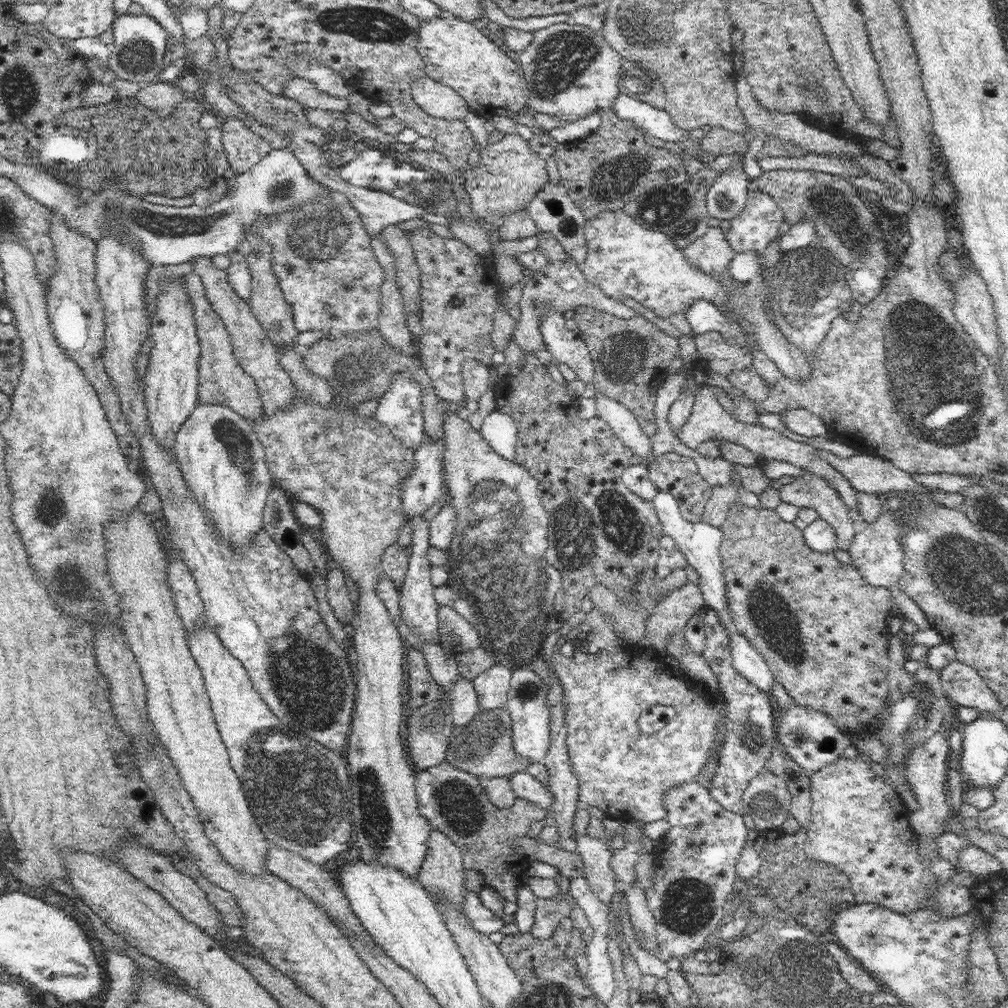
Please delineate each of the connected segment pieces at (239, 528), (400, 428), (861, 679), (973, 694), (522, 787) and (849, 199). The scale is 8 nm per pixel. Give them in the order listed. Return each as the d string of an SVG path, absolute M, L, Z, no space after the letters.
M198 402L192 414L189 414L180 430L177 430L172 451L177 457L178 467L184 473L189 490L200 503L200 507L209 513L222 541L233 550L243 548L246 552L252 544L251 539L263 529L265 503L273 488L273 478L269 473L264 447L249 422L228 406Z
M400 372L400 374L392 380L390 388L379 398L378 408L376 408L374 414L376 420L390 427L392 435L400 439L400 441L402 441L406 447L412 449L412 451L415 451L418 446L420 446L422 440L426 438L423 421L426 409L421 404L421 398L421 388L419 384L412 382L407 372Z
M736 501L730 506L730 512L724 525L721 527L723 539L720 544L720 559L722 560L722 572L726 587L726 598L729 608L729 615L734 622L734 627L738 634L748 639L748 642L762 655L766 664L770 667L774 678L780 682L786 689L786 692L792 696L795 703L810 708L816 712L824 712L835 722L835 725L844 733L855 736L866 736L872 734L872 728L876 724L876 718L883 709L884 700L889 692L889 686L886 683L888 676L888 666L890 664L890 655L888 654L888 644L891 633L889 632L889 622L886 620L892 610L896 610L897 604L889 588L872 586L866 583L862 574L850 564L844 564L836 558L836 554L820 553L812 548L807 548L803 539L803 532L794 524L785 522L780 514L769 509L761 507L751 508L746 504Z
M958 660L951 661L940 670L940 680L950 702L975 707L982 716L989 714L999 718L1004 710L994 691L970 665Z
M528 771L510 777L510 785L512 785L512 789L514 789L514 793L518 798L534 802L547 813L554 812L554 793L552 793L550 787L542 784Z
M772 170L762 172L758 177L759 192L769 194L780 208L780 217L794 226L800 220L809 220L815 228L814 242L820 244L822 250L830 252L846 267L845 277L851 288L852 296L863 306L868 305L882 290L882 282L887 270L894 265L895 260L890 256L884 243L884 227L872 212L868 203L862 200L862 195L846 177L814 170Z

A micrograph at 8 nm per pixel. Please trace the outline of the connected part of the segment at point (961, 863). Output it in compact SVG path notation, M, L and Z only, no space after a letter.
M970 845L958 853L956 866L960 870L974 873L977 880L992 878L1003 871L1000 861L995 856L976 845Z

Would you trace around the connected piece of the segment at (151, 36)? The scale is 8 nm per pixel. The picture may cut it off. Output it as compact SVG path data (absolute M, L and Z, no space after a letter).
M145 13L140 16L130 14L118 15L111 30L114 29L115 40L107 47L110 51L108 63L110 69L120 78L141 84L142 86L157 82L163 72L164 56L170 48L171 39L162 26Z

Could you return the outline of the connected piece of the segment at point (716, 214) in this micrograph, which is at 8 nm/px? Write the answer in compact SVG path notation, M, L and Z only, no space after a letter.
M741 163L720 173L706 193L710 216L720 220L732 220L742 212L747 201L750 179Z

